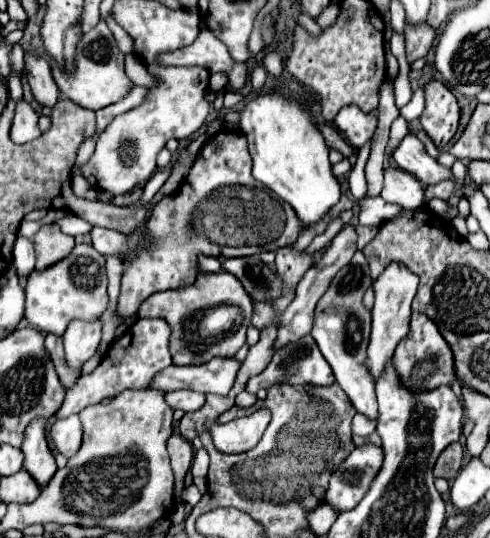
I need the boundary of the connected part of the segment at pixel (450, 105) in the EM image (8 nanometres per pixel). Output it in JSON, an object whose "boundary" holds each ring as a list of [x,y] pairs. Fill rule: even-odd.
{"boundary":[[[430,80],[428,84],[424,84],[424,100],[426,108],[420,116],[422,130],[442,150],[458,130],[458,100],[440,80]]]}

